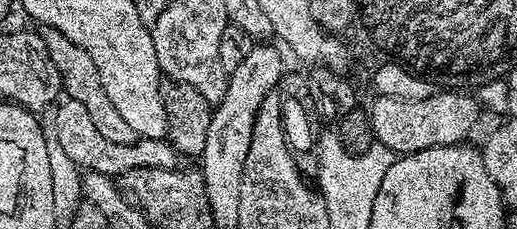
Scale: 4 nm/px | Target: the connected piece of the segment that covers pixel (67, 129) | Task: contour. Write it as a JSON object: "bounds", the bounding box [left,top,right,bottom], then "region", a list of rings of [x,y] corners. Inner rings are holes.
{"bounds":[54,98,180,176],"region":[[[67,98],[58,103],[58,110],[55,116],[57,128],[54,139],[65,152],[65,156],[69,156],[69,160],[73,160],[73,164],[77,164],[80,168],[91,167],[96,174],[118,176],[137,168],[174,170],[180,165],[179,151],[166,138],[139,138],[131,146],[115,144],[113,140],[101,136],[101,131],[93,125],[93,119],[89,117],[85,104],[77,104],[77,100]]]}

